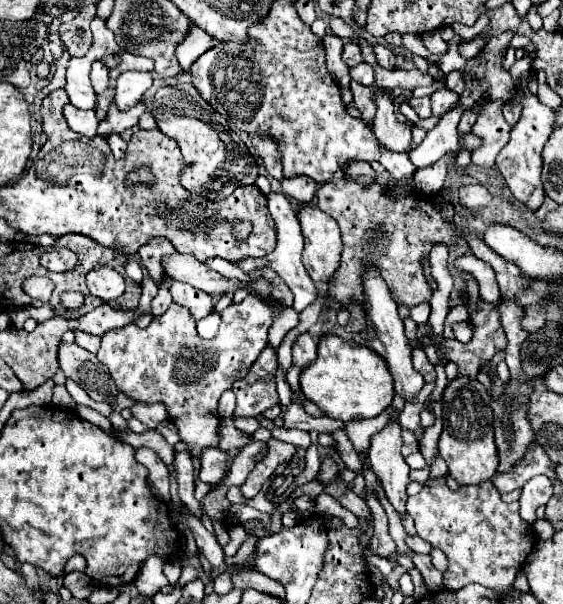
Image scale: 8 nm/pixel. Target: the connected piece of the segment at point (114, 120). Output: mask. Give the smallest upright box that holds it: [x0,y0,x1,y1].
[97,101,147,137]

